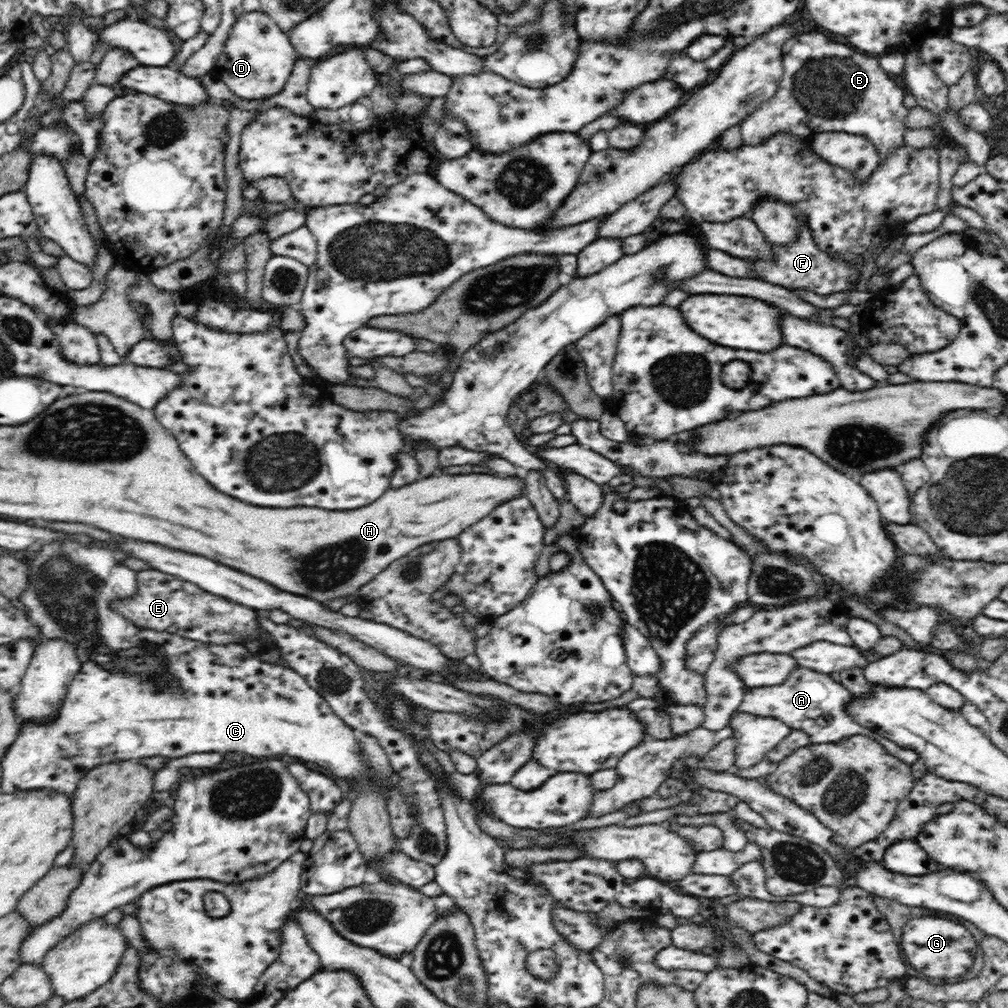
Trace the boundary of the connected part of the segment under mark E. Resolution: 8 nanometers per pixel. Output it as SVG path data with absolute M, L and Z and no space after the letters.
M158 570L136 572L138 592L126 600L114 600L110 607L132 621L134 625L144 629L168 631L190 640L202 643L244 643L248 638L259 639L260 624L256 622L256 612L248 606L240 606L228 602L226 598L218 598L214 594L200 590L192 582L184 582L172 574L164 574Z

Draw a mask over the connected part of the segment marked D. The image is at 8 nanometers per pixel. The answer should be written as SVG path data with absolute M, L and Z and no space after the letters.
M262 11L245 12L237 19L232 30L228 32L222 52L220 52L214 68L210 70L210 74L220 82L226 83L230 91L240 98L265 99L280 93L292 75L294 64L299 57L288 33L278 27L268 14Z

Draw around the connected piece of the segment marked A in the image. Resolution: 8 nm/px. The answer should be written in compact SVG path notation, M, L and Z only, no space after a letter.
M798 667L790 672L786 682L776 686L766 686L760 688L749 688L742 700L742 704L737 708L739 712L753 714L754 716L770 716L777 718L791 726L793 730L805 732L812 744L822 744L838 742L846 737L855 734L862 734L874 738L882 743L888 753L896 758L908 763L916 762L920 755L908 747L904 748L882 736L872 728L864 727L850 715L846 713L846 706L852 703L853 696L850 689L836 682L830 675L822 674L804 667Z

